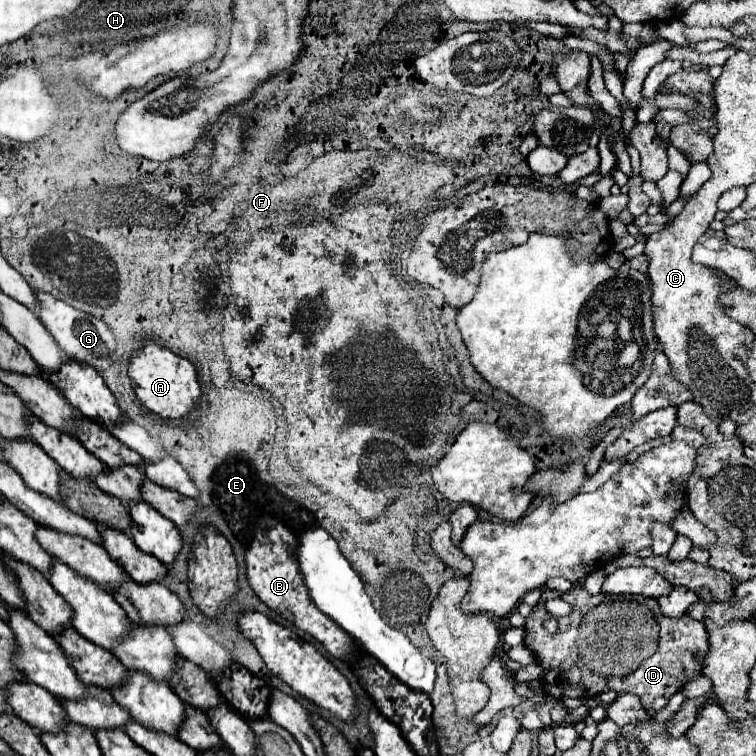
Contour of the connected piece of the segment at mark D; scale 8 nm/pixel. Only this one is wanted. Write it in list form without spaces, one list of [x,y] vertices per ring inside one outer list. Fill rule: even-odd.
[[[578,585],[562,595],[572,605],[570,615],[558,617],[558,631],[548,633],[542,621],[550,617],[544,607],[550,597],[556,597],[556,591],[544,589],[532,617],[526,619],[524,645],[540,659],[544,667],[542,685],[552,697],[586,699],[614,689],[616,693],[638,695],[646,711],[660,711],[674,693],[702,673],[710,649],[708,631],[702,621],[690,619],[690,615],[678,619],[664,617],[658,601],[644,595],[622,597],[624,601],[630,599],[630,619],[584,619],[590,609],[606,603],[610,597],[604,593],[590,595]]]

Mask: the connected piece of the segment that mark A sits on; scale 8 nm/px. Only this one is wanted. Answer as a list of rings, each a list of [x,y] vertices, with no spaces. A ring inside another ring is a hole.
[[[152,343],[146,345],[130,363],[128,375],[132,379],[132,387],[136,397],[144,407],[148,407],[152,413],[160,415],[162,419],[182,419],[188,417],[192,411],[198,409],[200,405],[200,385],[196,379],[196,369],[194,365],[184,359],[174,355],[168,349],[154,347]]]

